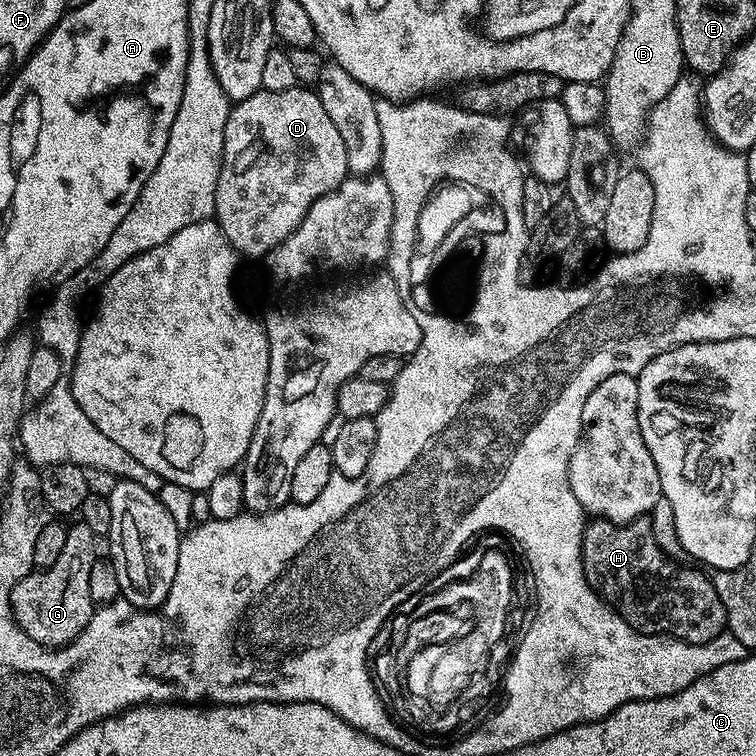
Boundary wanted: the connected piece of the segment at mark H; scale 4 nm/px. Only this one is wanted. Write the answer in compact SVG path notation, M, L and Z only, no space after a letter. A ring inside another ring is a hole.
M640 516L629 524L589 519L582 538L582 562L588 585L601 600L619 612L635 632L673 636L688 643L710 642L725 631L728 622L711 575L699 567L683 568L675 564L660 549L651 522L648 516Z

